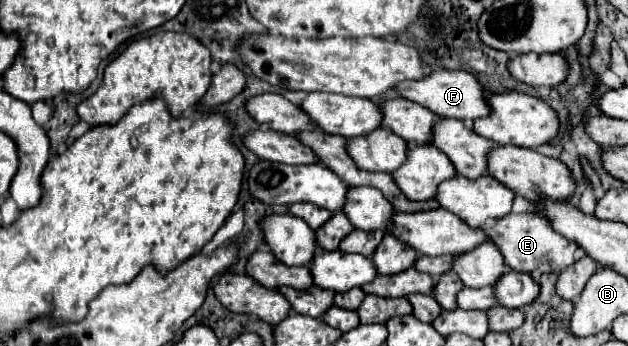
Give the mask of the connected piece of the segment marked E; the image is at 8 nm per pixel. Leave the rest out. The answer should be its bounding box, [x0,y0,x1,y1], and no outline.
[484,214,578,272]

